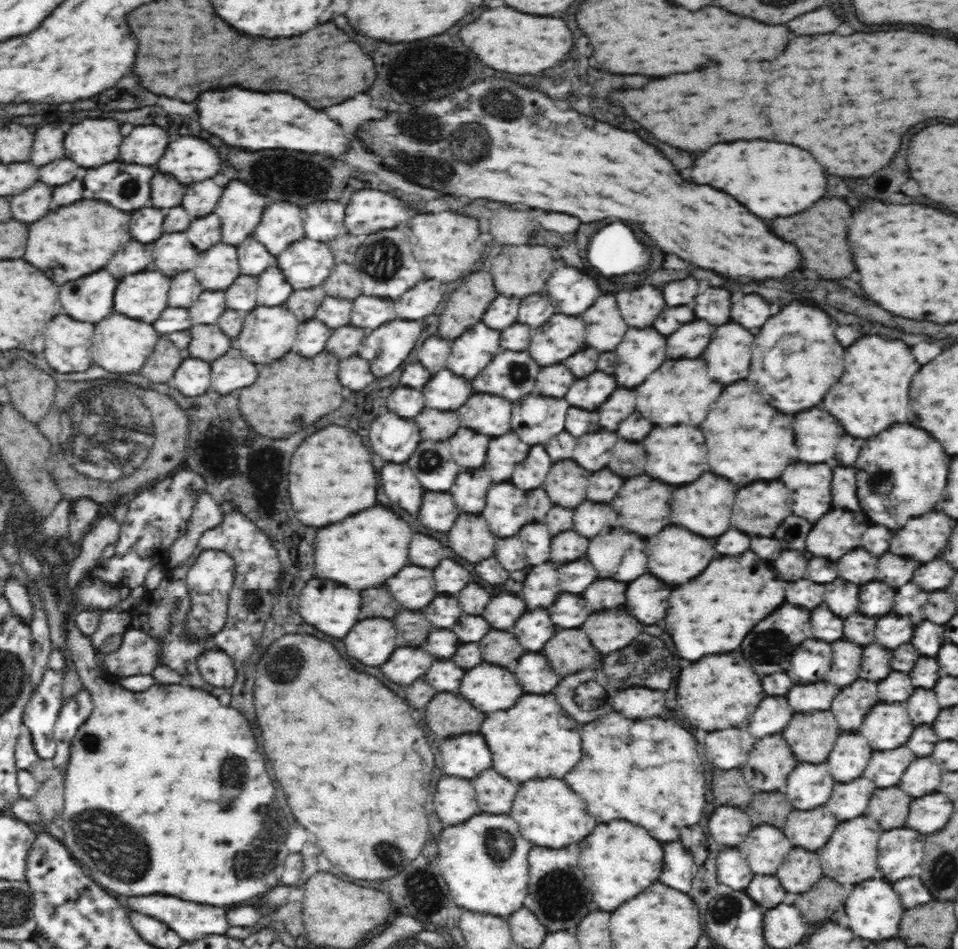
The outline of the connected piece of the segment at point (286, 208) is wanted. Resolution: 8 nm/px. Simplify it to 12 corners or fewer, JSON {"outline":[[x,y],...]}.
{"outline":[[274,202],[254,238],[280,256],[305,236],[300,206]]}

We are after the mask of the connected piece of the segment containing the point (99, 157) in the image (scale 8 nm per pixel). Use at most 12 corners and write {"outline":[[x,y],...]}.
{"outline":[[86,118],[64,138],[70,160],[98,168],[116,160],[120,124]]}

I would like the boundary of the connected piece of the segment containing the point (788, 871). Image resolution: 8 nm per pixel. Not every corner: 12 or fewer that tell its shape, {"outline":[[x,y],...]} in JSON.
{"outline":[[794,848],[776,870],[786,892],[808,892],[822,878],[820,858]]}

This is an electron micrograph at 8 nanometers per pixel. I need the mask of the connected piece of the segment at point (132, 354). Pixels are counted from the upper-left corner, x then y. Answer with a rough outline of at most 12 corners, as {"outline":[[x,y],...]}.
{"outline":[[112,314],[96,324],[94,362],[142,368],[158,342],[150,324]]}

